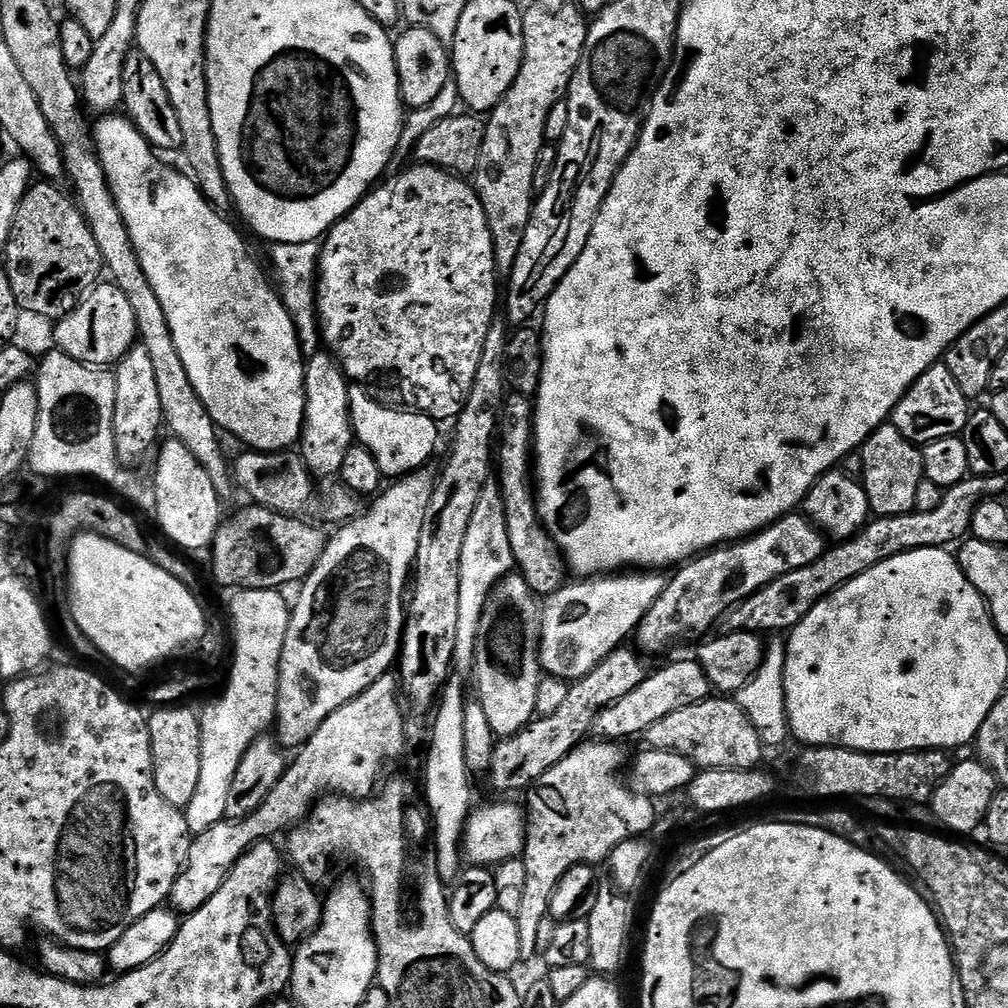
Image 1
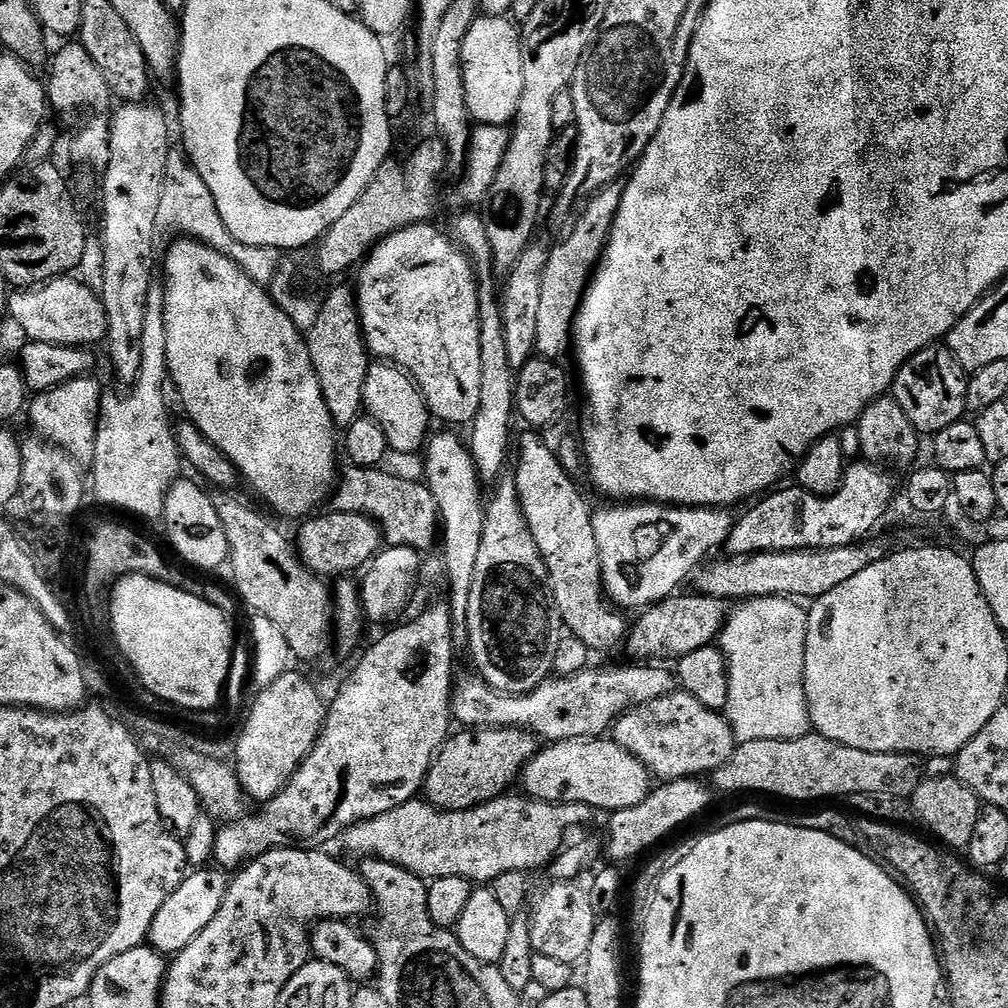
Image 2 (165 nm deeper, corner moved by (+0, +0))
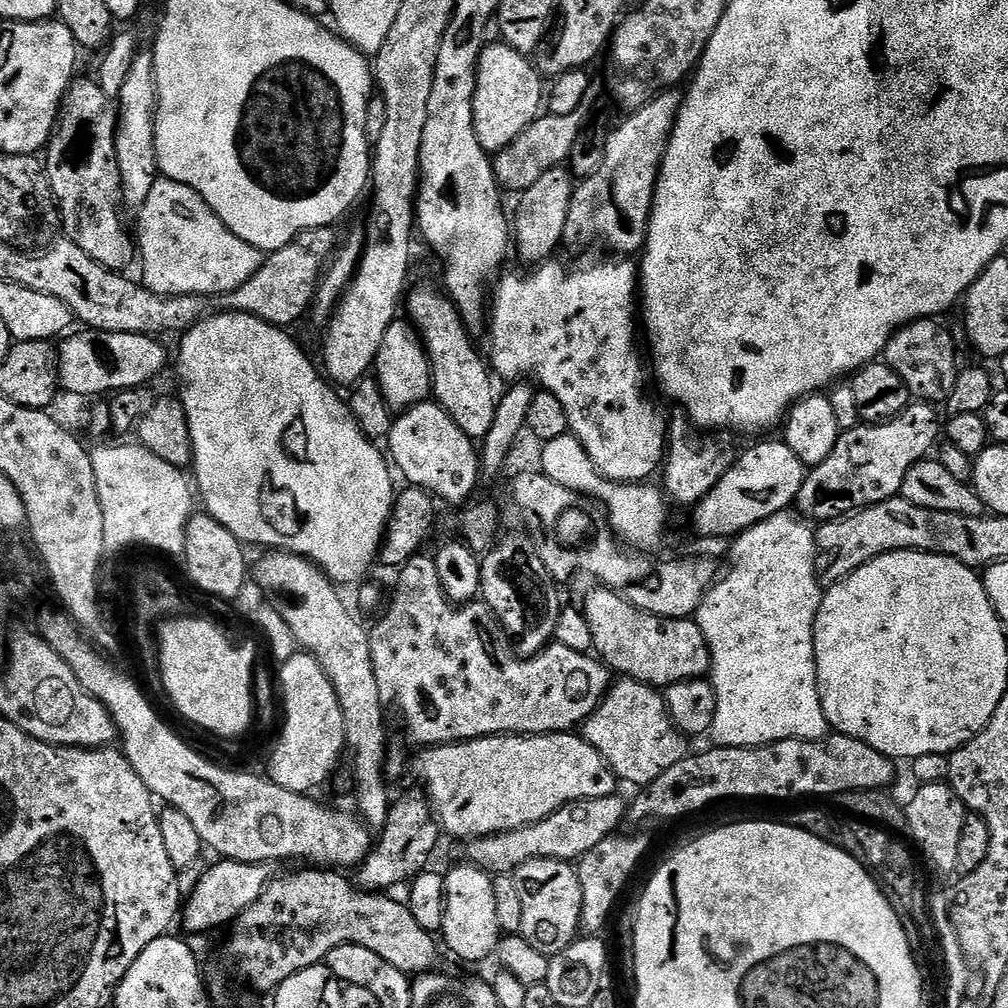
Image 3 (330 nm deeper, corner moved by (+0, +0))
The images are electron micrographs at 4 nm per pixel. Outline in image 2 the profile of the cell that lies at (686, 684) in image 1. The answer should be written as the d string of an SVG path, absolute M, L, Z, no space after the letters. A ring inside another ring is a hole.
M628 662L625 668L583 668L578 674L569 676L553 675L543 680L534 690L521 696L511 696L505 692L496 692L481 676L469 674L455 681L452 693L452 715L457 725L468 730L481 728L524 728L544 742L562 740L595 740L611 733L612 725L620 716L632 708L646 706L654 698L666 698L666 694L677 691L678 681L675 671L668 666L653 666L648 662Z

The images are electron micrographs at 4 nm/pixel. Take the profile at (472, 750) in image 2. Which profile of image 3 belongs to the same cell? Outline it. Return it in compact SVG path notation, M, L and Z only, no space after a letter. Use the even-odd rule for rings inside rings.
M423 791L408 792L404 797L393 799L392 809L379 838L368 857L355 869L354 883L365 892L383 893L399 884L407 885L419 872L429 867L428 859L442 837L439 819L434 815L433 805Z

